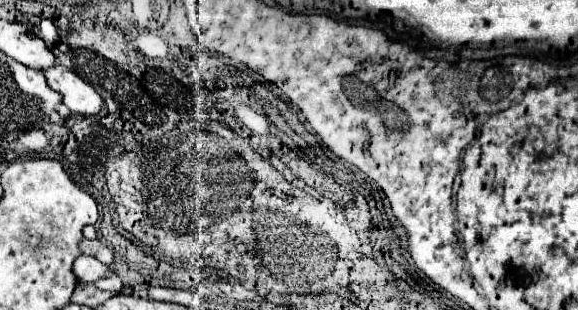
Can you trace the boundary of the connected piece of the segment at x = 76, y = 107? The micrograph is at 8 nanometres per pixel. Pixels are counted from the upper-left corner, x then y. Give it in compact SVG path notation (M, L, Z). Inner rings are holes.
M63 65L45 69L45 77L51 89L63 95L63 103L79 115L99 115L103 109L103 97L77 73L69 71Z

